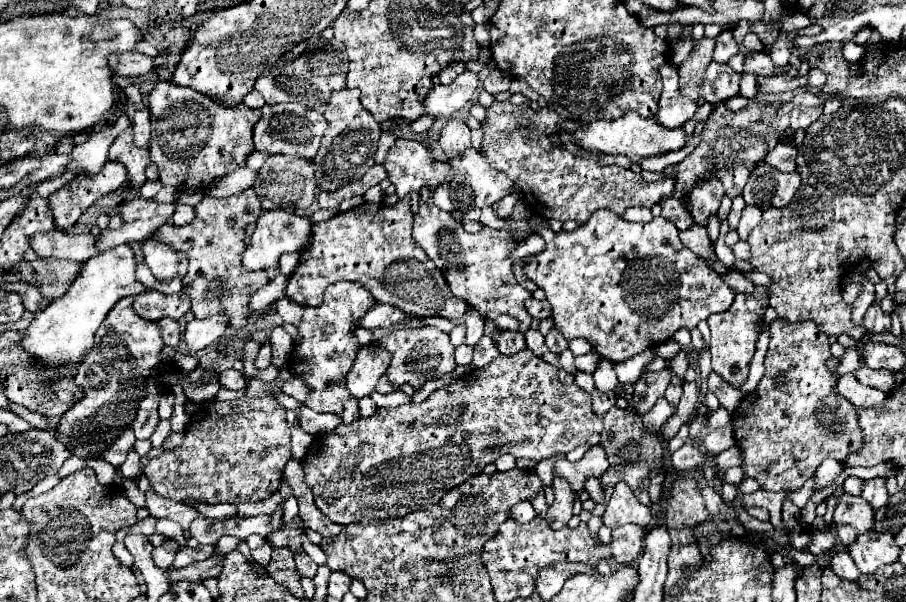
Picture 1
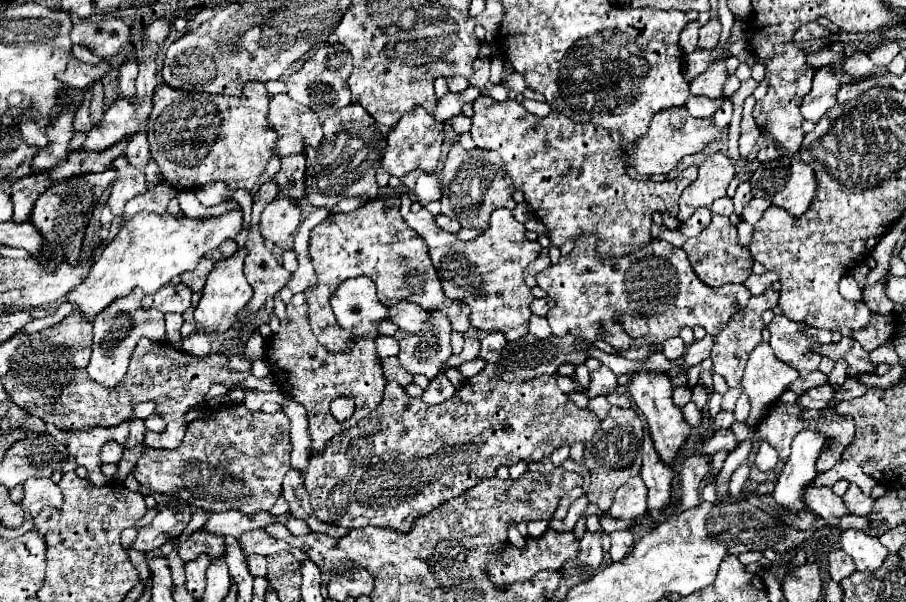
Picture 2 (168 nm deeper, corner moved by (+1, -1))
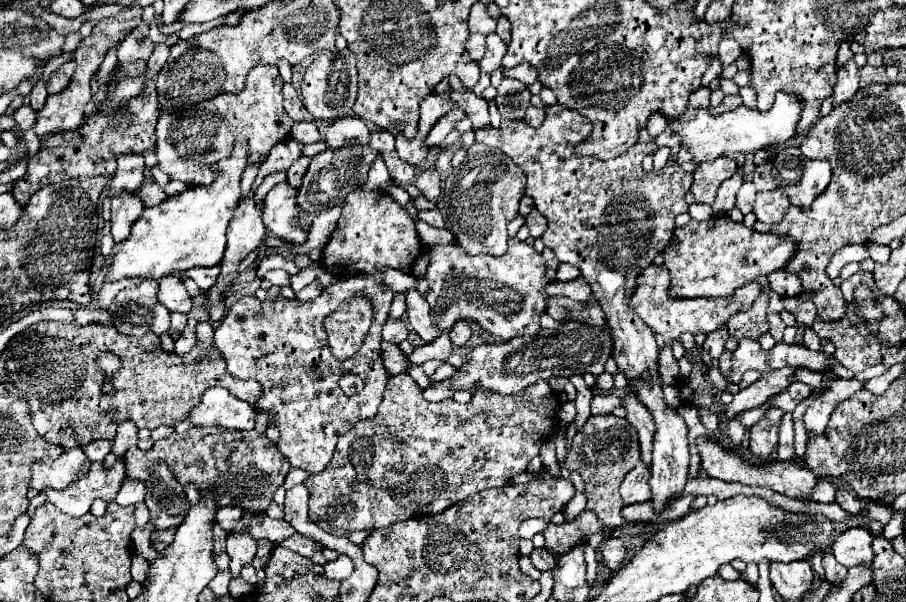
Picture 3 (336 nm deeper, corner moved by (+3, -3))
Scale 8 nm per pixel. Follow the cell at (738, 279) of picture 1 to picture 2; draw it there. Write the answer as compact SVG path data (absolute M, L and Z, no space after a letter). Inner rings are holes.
M766 271L764 275L750 275L744 285L752 291L752 295L760 295L766 287L772 287L774 281L778 281L778 273L772 273L772 271Z

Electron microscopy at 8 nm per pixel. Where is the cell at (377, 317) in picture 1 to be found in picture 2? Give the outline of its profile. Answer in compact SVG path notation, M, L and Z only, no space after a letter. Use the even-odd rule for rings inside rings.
M398 301L390 307L390 319L406 333L418 333L418 327L428 319L428 311L410 301Z

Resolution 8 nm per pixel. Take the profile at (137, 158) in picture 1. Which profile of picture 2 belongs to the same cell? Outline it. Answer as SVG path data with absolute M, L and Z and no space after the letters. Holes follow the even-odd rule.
M124 155L114 159L114 169L118 171L118 177L116 177L112 193L108 197L108 205L110 205L110 209L116 217L122 217L124 215L124 205L132 197L136 197L140 193L146 193L146 177L144 177L142 171L134 169L126 161Z

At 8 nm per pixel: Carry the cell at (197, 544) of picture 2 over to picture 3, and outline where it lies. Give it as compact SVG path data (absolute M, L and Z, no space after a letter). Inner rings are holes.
M218 525L214 527L214 555L216 555L216 553L220 555L220 553L226 551L226 535L228 535L228 533L224 533Z

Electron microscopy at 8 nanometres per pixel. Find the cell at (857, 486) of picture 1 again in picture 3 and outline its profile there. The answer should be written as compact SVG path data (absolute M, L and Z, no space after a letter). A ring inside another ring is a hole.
M818 479L818 485L816 485L814 495L812 495L812 501L818 501L818 503L834 503L834 495L836 495L836 485L830 483L830 481Z

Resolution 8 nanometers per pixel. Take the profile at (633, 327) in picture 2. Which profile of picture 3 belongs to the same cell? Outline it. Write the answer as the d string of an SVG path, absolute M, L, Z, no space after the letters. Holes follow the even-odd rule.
M562 105L546 107L546 119L540 127L530 127L526 121L502 121L502 125L496 129L492 125L482 127L476 133L476 143L484 145L498 145L526 175L526 195L534 199L536 209L548 219L548 229L542 235L542 241L548 249L556 253L556 257L564 263L576 265L580 273L584 275L586 283L592 287L592 293L596 301L602 305L608 327L612 333L612 359L618 365L618 371L624 373L628 379L628 389L634 391L634 395L648 407L652 413L656 433L654 433L654 449L652 449L652 501L654 509L660 511L672 495L680 495L686 481L688 481L688 427L684 419L680 417L678 409L668 407L662 393L662 379L658 373L658 345L654 341L654 331L638 317L634 311L628 309L628 299L634 293L636 277L642 273L642 269L654 261L654 257L664 251L668 245L668 239L674 233L674 217L688 211L688 203L684 201L684 195L688 187L692 185L693 176L678 163L664 169L664 173L644 173L642 171L642 157L650 151L656 151L656 143L650 139L646 129L642 129L642 135L634 147L630 147L624 157L616 159L596 159L592 155L576 155L576 145L584 143L591 134L592 124L578 111L564 109ZM546 135L546 137L544 137ZM528 163L528 165L526 165ZM570 163L570 165L568 165ZM642 373L648 373L650 377L644 381Z

